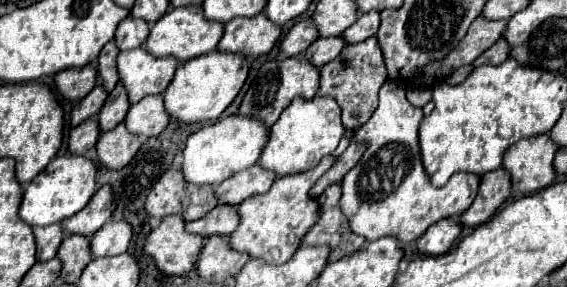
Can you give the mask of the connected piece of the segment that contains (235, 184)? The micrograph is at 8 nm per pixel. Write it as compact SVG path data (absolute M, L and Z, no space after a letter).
M254 164L246 172L230 176L222 184L218 184L214 188L214 194L220 202L224 202L228 206L238 206L240 202L244 202L250 196L268 192L274 178L276 176L268 176L268 172L260 172L260 168L256 168L256 164Z

